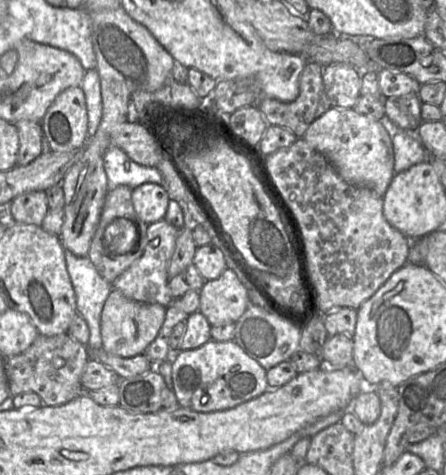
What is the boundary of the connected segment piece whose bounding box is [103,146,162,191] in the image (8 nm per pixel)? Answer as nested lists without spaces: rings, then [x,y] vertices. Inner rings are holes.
[[[109,146],[103,156],[108,191],[120,185],[134,189],[144,183],[162,185],[162,177],[156,167],[148,167],[132,161],[116,146]]]

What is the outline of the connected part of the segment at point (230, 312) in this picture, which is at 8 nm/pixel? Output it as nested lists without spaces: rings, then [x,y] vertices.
[[[230,268],[214,280],[207,280],[200,290],[199,310],[211,324],[236,323],[249,306],[248,292]]]

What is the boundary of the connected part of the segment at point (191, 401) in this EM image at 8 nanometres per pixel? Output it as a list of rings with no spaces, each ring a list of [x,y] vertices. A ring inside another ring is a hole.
[[[209,340],[204,345],[178,352],[172,362],[172,390],[181,407],[196,412],[222,411],[251,400],[269,389],[267,370],[248,356],[234,341]]]

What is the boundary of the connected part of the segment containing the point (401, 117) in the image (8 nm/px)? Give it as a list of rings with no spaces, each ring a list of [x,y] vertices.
[[[417,93],[383,99],[385,116],[396,129],[416,131],[423,122]]]

